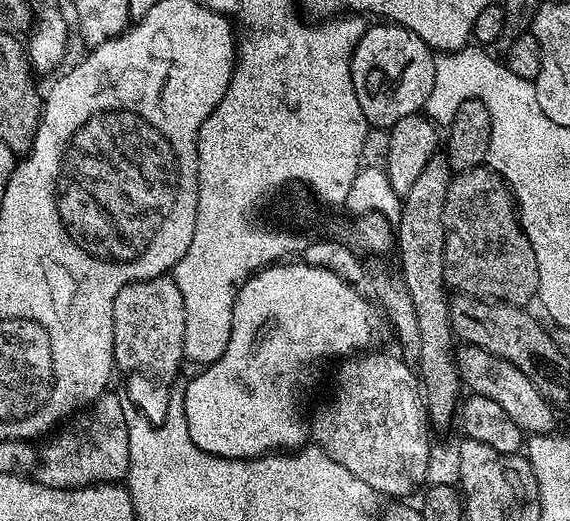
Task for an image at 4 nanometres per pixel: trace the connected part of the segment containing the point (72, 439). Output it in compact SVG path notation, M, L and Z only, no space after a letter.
M107 393L100 396L77 418L55 430L46 441L40 447L38 456L36 479L39 483L49 487L89 487L96 483L122 481L127 478L130 470L128 427L117 394Z

